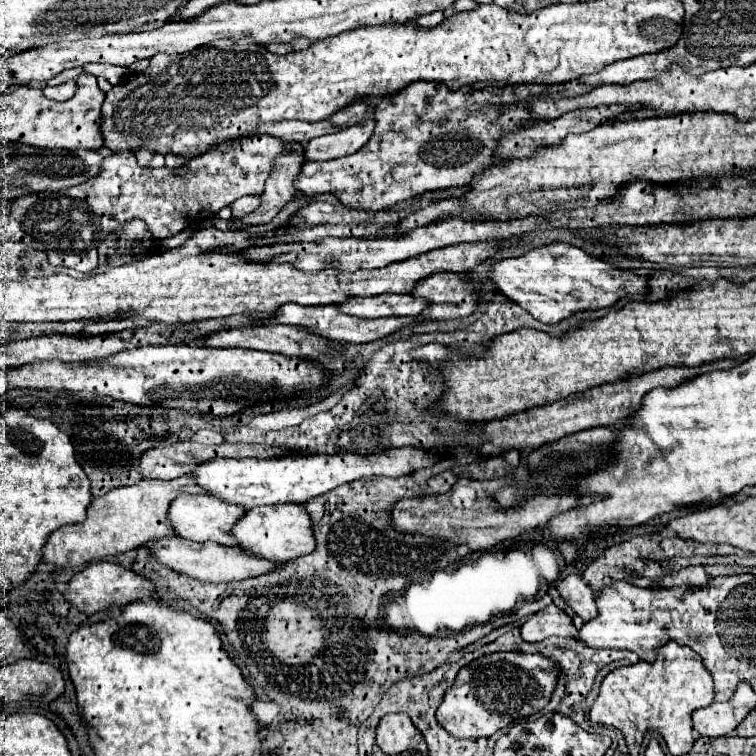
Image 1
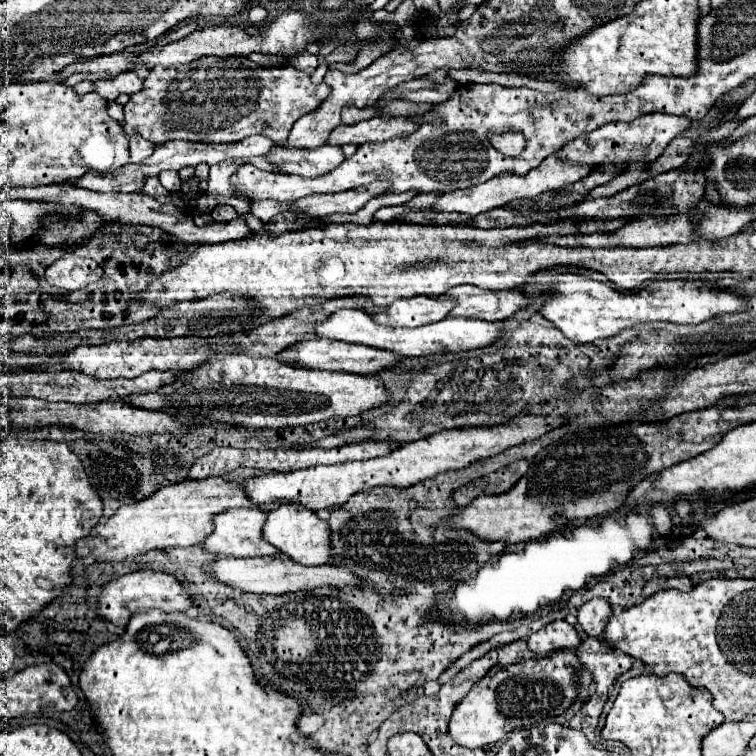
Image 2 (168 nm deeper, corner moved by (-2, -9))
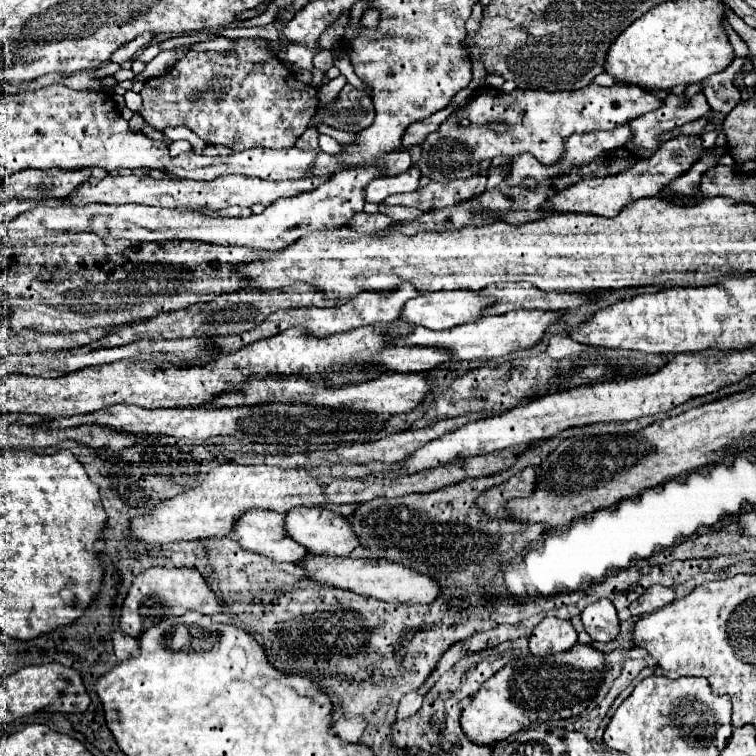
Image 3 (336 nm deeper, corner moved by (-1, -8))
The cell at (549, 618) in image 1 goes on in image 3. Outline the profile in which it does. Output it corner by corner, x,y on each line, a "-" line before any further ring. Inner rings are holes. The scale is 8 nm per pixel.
543,618
531,638
529,638
529,650
535,656
549,656
557,652
565,652
577,644
577,632
571,626
569,620
561,618

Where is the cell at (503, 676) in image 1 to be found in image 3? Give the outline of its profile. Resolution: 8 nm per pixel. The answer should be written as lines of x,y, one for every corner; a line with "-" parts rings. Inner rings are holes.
575,644
571,650
545,658
533,654
517,658
493,674
471,698
471,704
461,714
461,728
471,742
489,746
531,724
573,718
585,710
597,694
603,668
603,654
583,644

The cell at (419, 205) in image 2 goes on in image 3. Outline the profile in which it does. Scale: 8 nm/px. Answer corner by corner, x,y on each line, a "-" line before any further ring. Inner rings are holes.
475,174
465,182
449,182
449,184
431,182
425,188
417,188
415,192
389,196
389,206
413,206
423,212
429,212
433,208
453,206
459,200
467,200
481,194
486,189
487,181
486,175

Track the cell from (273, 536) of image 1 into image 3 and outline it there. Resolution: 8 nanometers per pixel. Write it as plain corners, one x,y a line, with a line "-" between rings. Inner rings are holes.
297,506
285,514
283,528
289,534
289,538
305,546
307,552
319,554
319,556
349,556
351,550
359,544
351,530
351,524
343,516
325,508
303,508
303,506
299,508

